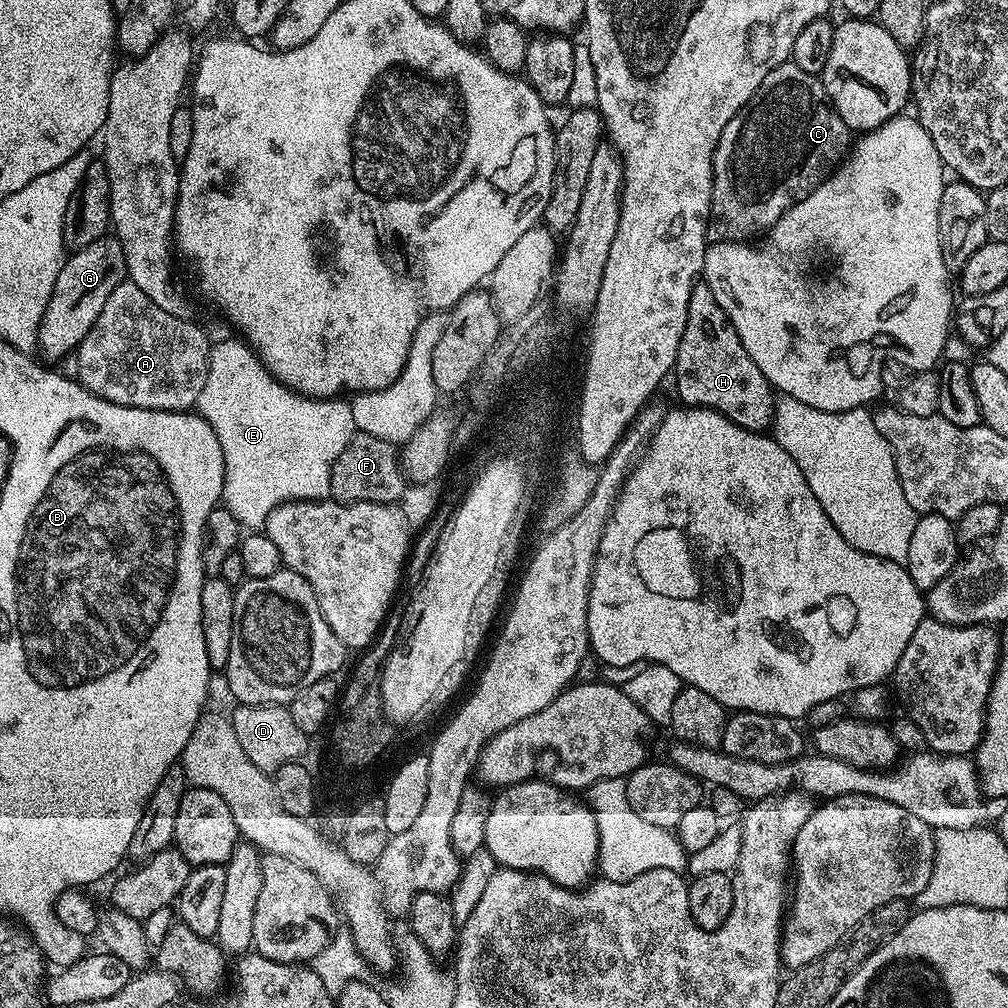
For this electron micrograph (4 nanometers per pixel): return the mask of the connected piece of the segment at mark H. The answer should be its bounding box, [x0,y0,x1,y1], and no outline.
[674,282,774,432]

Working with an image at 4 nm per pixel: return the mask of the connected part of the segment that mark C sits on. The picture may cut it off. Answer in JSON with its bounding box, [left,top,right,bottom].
[708,62,850,242]

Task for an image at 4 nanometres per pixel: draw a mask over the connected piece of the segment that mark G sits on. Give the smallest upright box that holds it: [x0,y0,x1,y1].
[36,234,126,360]

